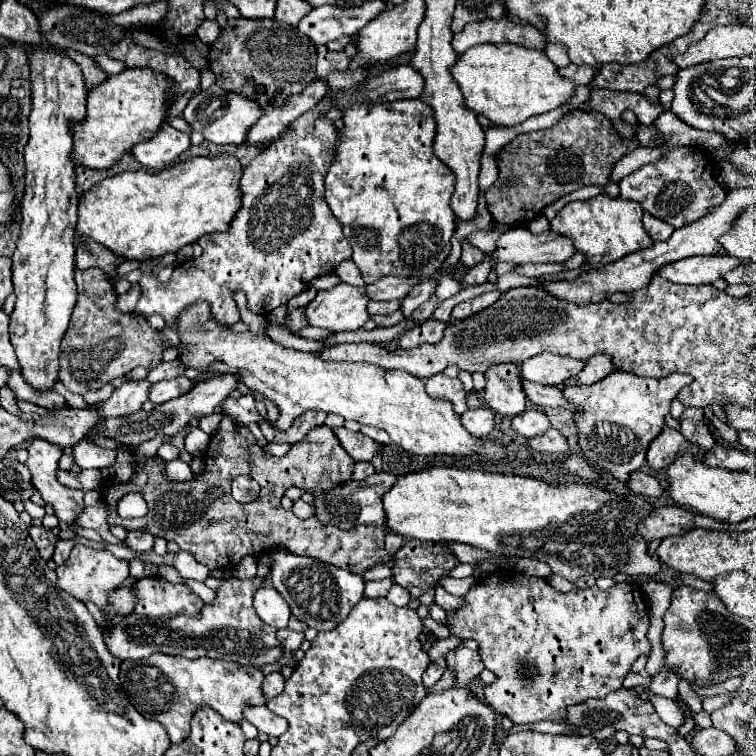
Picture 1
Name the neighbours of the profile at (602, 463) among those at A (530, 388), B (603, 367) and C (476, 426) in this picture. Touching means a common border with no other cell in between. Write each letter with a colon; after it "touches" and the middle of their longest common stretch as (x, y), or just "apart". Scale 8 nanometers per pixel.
A: touches (566, 399)
B: touches (598, 381)
C: apart

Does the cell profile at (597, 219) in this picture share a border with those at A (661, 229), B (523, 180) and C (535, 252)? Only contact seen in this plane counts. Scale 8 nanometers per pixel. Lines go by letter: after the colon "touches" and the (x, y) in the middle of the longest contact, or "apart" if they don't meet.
A: touches (645, 229)
B: touches (609, 196)
C: touches (565, 237)

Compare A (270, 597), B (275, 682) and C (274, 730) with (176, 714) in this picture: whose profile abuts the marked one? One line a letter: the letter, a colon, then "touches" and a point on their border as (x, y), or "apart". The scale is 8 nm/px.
A: apart
B: touches (261, 689)
C: touches (249, 706)

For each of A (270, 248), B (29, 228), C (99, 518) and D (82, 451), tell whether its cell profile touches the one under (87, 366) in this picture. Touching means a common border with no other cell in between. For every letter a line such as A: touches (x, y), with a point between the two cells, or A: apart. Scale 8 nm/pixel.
A: touches (141, 313)
B: touches (68, 323)
C: apart
D: apart

